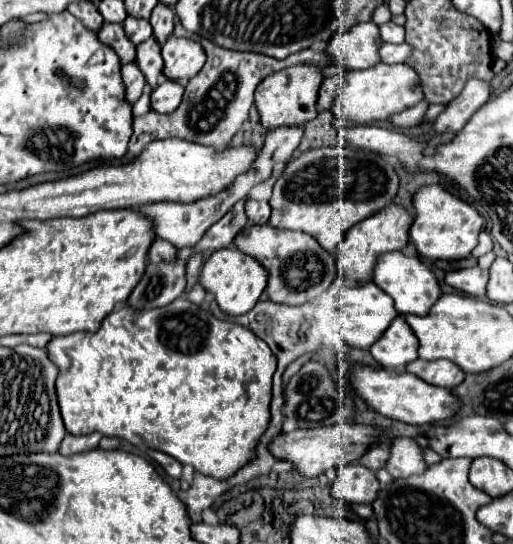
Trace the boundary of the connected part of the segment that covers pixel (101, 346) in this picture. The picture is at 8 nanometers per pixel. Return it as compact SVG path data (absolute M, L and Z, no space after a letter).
M187 295L167 307L149 311L119 305L107 315L97 333L79 331L53 337L47 351L61 367L57 395L63 423L71 435L99 431L135 447L145 443L149 449L167 453L203 475L229 479L257 457L259 439L269 429L271 377L277 365L269 345L251 329L219 321L209 309L193 305Z

